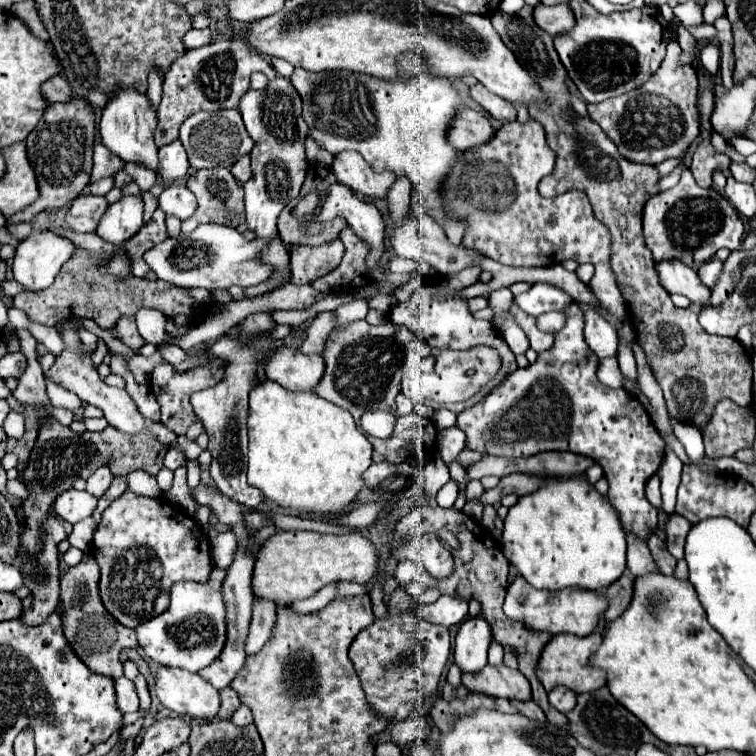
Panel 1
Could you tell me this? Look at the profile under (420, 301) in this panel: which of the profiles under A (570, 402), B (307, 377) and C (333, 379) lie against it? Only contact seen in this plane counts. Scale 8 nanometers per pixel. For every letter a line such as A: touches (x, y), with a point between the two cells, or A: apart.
A: touches (489, 393)
B: apart
C: touches (410, 330)

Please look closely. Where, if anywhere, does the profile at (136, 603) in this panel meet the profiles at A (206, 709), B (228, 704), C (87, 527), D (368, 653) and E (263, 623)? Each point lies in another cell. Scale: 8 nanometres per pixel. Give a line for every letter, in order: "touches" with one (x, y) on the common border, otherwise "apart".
A: apart
B: apart
C: touches (92, 536)
D: apart
E: apart

